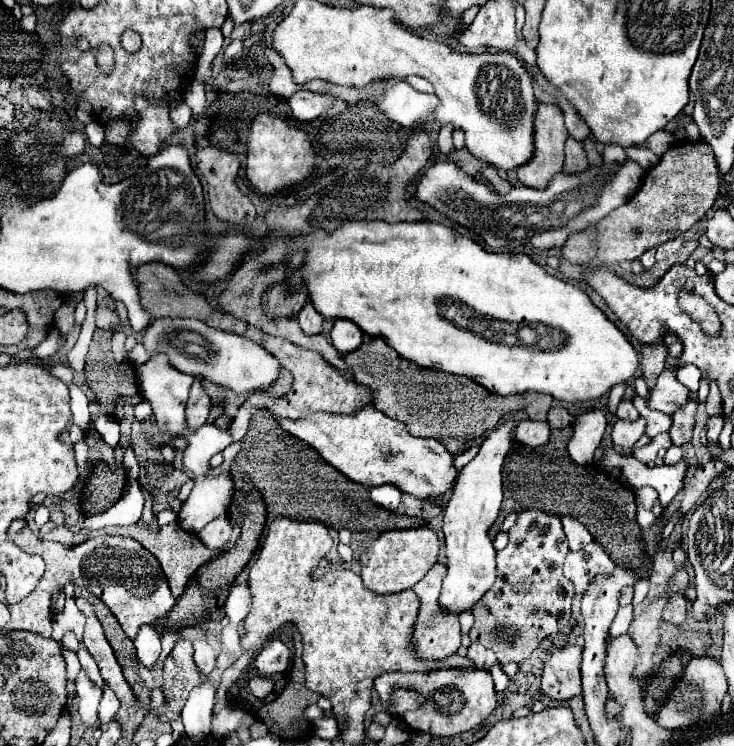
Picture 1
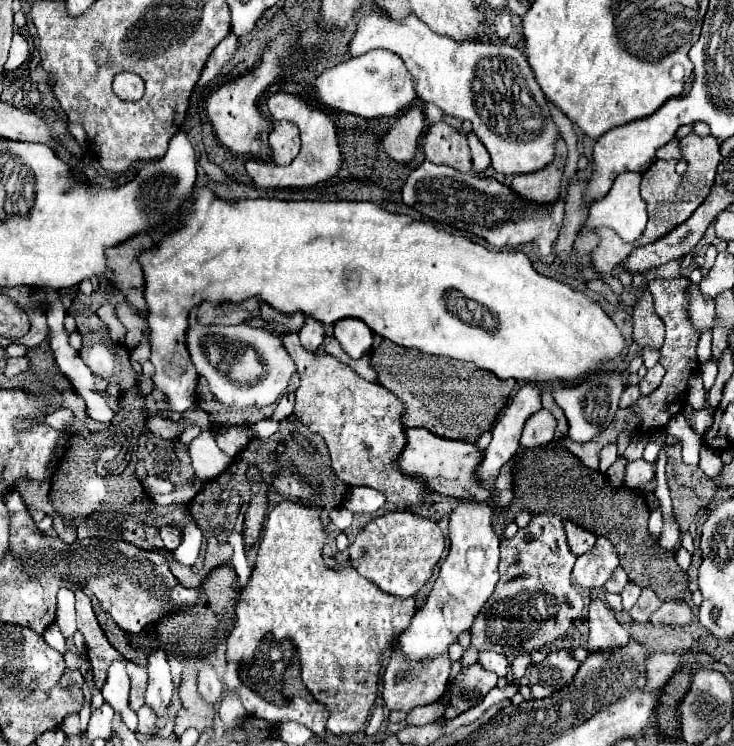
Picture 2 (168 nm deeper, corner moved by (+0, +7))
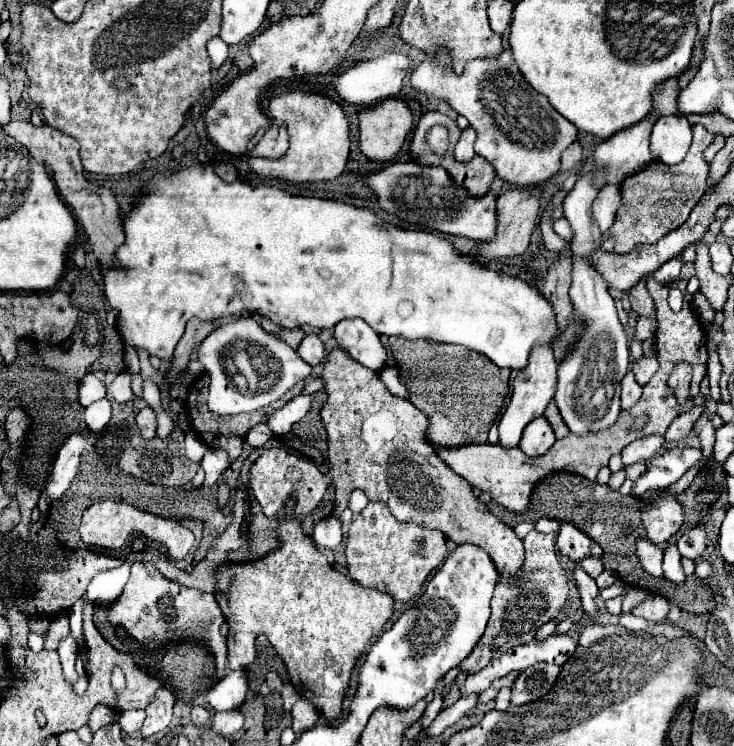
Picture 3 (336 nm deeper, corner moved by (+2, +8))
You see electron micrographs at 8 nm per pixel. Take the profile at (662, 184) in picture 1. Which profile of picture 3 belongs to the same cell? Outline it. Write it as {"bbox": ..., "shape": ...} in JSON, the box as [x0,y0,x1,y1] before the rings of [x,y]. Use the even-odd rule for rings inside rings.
{"bbox":[610,125,714,253],"shape":[[[702,125],[692,127],[694,139],[688,155],[678,165],[664,165],[652,161],[638,175],[630,175],[622,181],[622,207],[618,217],[610,229],[612,237],[616,237],[614,253],[628,253],[638,245],[654,245],[660,237],[678,229],[700,201],[706,191],[706,179],[710,165],[704,161],[704,149],[714,141],[714,133],[706,131]]]}

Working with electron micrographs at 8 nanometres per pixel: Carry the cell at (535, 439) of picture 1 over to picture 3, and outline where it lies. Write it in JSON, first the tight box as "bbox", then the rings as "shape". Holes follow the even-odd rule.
{"bbox":[518,417,556,457],"shape":[[[538,417],[532,423],[528,423],[518,447],[528,457],[540,457],[554,445],[554,441],[556,441],[556,437],[554,437],[550,423],[544,417]]]}

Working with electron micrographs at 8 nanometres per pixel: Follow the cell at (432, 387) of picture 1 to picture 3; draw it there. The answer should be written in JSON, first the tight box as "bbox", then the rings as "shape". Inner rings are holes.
{"bbox":[390,337,510,449],"shape":[[[390,337],[390,349],[398,363],[400,377],[410,391],[410,401],[430,419],[428,441],[434,443],[436,449],[454,449],[454,447],[464,447],[474,443],[476,445],[488,443],[488,431],[496,421],[504,405],[504,399],[508,395],[510,369],[496,367],[486,355],[478,355],[476,351],[466,351],[466,347],[456,347],[448,343],[444,345],[428,343],[428,339],[410,341],[400,337]]]}

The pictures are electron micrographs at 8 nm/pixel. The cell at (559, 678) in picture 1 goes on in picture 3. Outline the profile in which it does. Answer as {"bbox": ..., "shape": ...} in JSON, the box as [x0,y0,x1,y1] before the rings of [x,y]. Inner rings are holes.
{"bbox":[512,663,560,705],"shape":[[[538,663],[520,673],[516,683],[512,685],[512,705],[526,705],[532,703],[540,697],[544,697],[550,687],[554,685],[556,677],[560,673],[560,667],[548,665],[548,663]]]}

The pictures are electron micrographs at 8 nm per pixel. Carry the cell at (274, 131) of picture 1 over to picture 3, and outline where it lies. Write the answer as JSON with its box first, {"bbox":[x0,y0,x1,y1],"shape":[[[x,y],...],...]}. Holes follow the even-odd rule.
{"bbox":[248,91,350,183],"shape":[[[290,91],[270,101],[270,115],[272,119],[280,119],[286,125],[290,147],[286,155],[280,159],[249,157],[248,165],[254,173],[262,177],[276,177],[294,183],[304,183],[304,181],[336,179],[344,171],[350,151],[350,139],[348,139],[348,119],[338,103],[322,95]]]}

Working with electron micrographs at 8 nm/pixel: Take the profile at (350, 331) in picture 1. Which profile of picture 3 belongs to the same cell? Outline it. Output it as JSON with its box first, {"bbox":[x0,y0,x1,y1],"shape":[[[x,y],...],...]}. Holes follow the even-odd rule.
{"bbox":[334,319,388,373],"shape":[[[346,319],[334,327],[334,337],[342,349],[346,349],[356,361],[368,369],[380,373],[386,367],[388,353],[380,341],[380,335],[362,319]]]}

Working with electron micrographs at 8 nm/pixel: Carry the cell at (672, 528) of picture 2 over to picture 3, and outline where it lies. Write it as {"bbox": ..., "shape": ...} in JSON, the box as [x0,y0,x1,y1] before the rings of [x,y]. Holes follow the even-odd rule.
{"bbox":[664,545,686,585],"shape":[[[670,545],[664,549],[664,575],[668,581],[680,585],[686,581],[686,575],[682,571],[682,565],[680,565],[680,553],[676,549],[676,545]]]}

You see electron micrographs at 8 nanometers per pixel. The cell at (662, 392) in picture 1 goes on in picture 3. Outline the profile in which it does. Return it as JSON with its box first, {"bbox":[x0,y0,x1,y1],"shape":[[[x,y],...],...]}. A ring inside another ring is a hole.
{"bbox":[634,357,658,385],"shape":[[[640,357],[640,359],[636,361],[636,371],[634,371],[634,375],[636,375],[636,381],[638,381],[640,385],[646,385],[656,371],[658,371],[658,359],[656,359],[656,357]]]}

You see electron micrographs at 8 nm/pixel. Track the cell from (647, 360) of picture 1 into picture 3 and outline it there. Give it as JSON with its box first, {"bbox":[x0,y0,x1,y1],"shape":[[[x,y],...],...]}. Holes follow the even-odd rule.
{"bbox":[628,277,654,317],"shape":[[[642,277],[642,279],[628,291],[628,299],[630,299],[632,309],[634,309],[638,315],[650,317],[650,315],[654,313],[654,301],[652,301],[652,297],[650,297],[648,291],[646,291],[646,277]]]}

